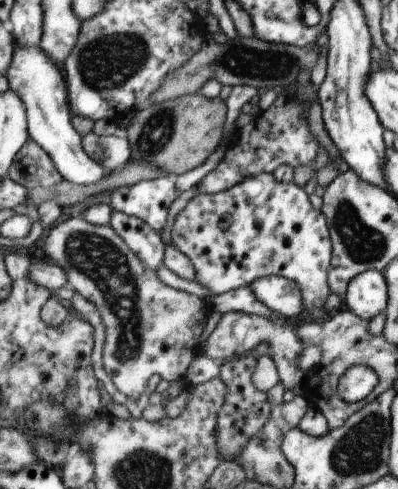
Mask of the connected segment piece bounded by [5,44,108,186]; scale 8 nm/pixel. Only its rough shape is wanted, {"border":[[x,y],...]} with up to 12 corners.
{"border":[[15,44],[5,78],[27,111],[28,138],[63,180],[108,172],[79,146],[68,94],[40,46]]}

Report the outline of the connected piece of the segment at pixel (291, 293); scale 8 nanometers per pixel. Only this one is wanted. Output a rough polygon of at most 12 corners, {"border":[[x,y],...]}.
{"border":[[269,275],[248,284],[271,312],[291,317],[304,309],[292,279]]}

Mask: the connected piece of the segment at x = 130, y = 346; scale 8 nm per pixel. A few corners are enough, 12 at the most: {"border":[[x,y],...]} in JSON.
{"border":[[111,226],[47,230],[43,255],[105,327],[103,372],[139,398],[183,379],[207,312]]}

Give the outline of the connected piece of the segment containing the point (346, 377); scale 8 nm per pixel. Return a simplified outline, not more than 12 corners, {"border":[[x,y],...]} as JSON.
{"border":[[357,365],[345,370],[336,391],[346,403],[365,399],[375,372]]}

